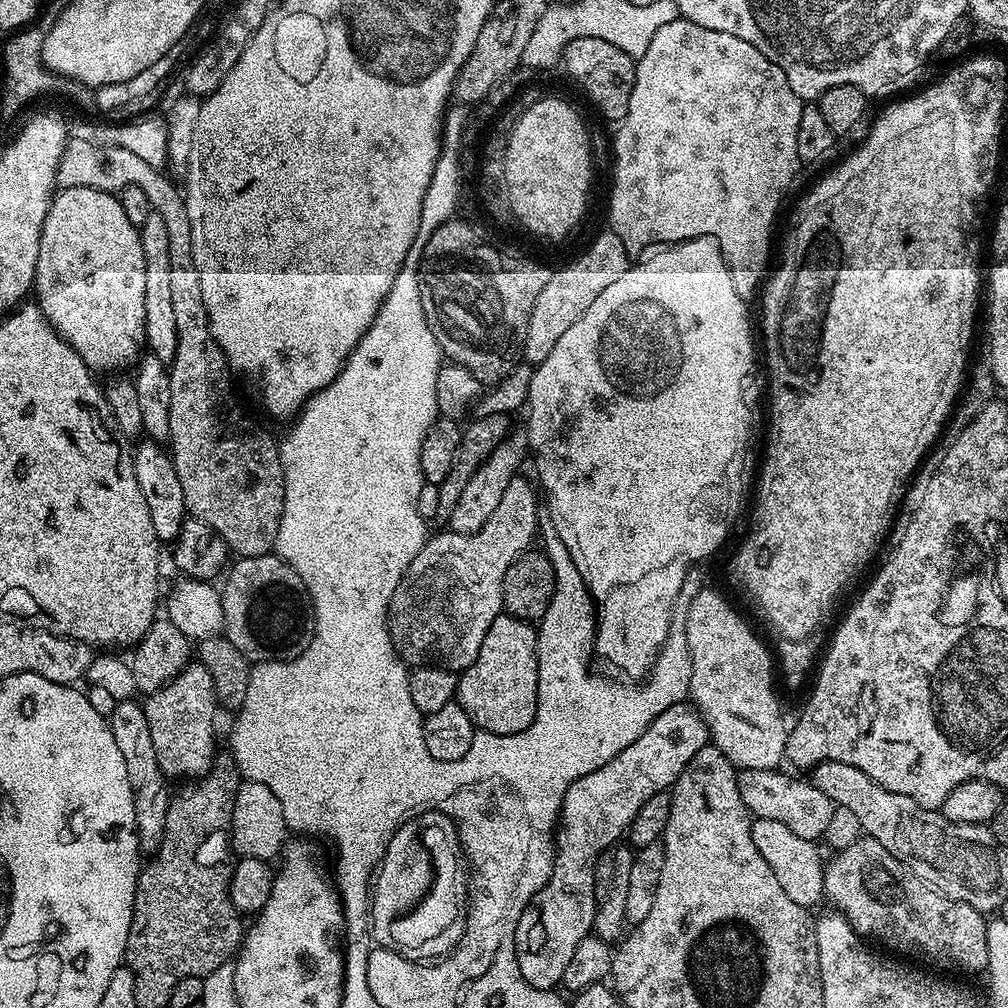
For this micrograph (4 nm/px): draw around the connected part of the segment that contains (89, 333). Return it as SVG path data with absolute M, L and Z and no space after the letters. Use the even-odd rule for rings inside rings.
M66 188L53 195L52 202L48 206L46 222L42 226L42 238L38 246L34 300L46 314L50 323L55 326L56 333L84 359L86 366L92 369L93 373L100 374L103 368L128 370L139 361L146 348L144 338L146 334L146 258L142 254L142 242L137 225L132 224L130 218L126 218L126 210L122 210L119 199L113 193L93 188Z

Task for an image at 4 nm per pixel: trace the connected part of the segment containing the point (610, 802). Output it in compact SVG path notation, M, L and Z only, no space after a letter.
M681 702L662 710L662 714L658 714L658 718L654 718L654 722L650 722L650 726L646 726L641 736L630 742L630 746L626 746L622 754L610 758L606 766L598 766L598 770L578 778L578 782L568 787L560 807L558 827L554 833L556 858L552 873L540 892L526 906L517 926L518 967L522 972L522 978L530 986L538 990L552 990L561 983L566 966L574 956L578 944L592 932L598 903L594 894L594 870L599 856L621 843L628 827L632 825L634 814L638 814L641 806L649 798L654 798L654 794L669 791L682 774L682 770L686 770L690 758L694 758L694 754L698 754L698 750L702 750L702 746L709 743L709 740L708 727L703 716L691 703Z

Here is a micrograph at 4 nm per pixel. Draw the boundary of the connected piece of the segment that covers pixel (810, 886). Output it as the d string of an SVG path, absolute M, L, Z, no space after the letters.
M770 818L753 819L752 837L754 846L758 846L758 854L762 854L766 866L774 870L774 878L778 878L782 890L786 890L786 895L792 901L798 902L798 906L812 910L819 900L825 899L826 860L825 857L820 857L820 852L816 849L817 845L813 841L794 834L794 830L789 830L782 822L773 822Z

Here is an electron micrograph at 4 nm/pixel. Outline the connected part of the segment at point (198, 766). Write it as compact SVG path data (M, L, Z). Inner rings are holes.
M189 662L175 678L163 684L156 692L147 693L143 701L146 723L150 725L150 738L154 742L154 754L158 754L158 766L165 777L188 776L184 778L199 778L212 769L217 759L216 752L216 687L214 678L210 678L210 670L199 662Z

